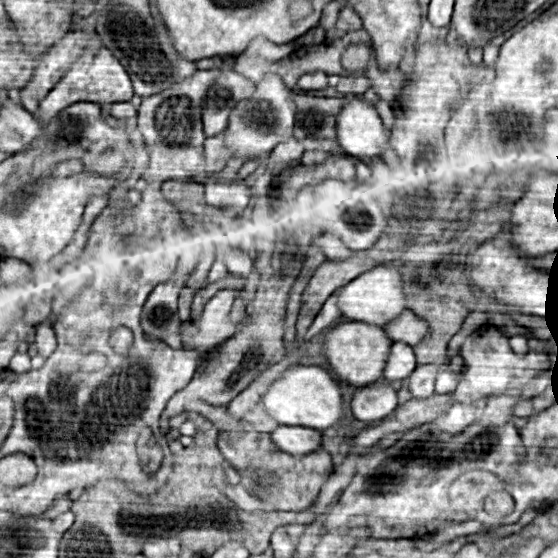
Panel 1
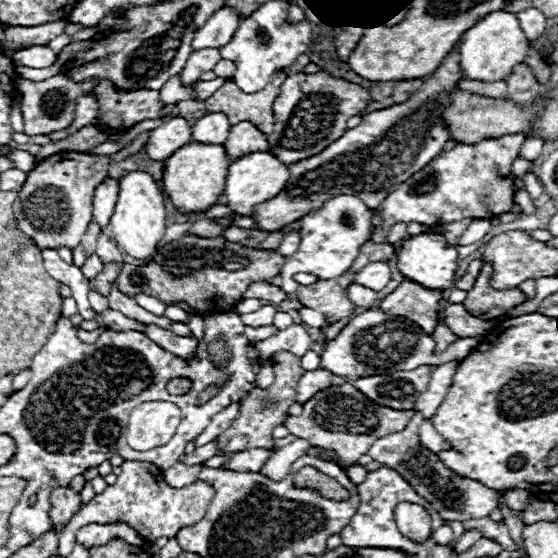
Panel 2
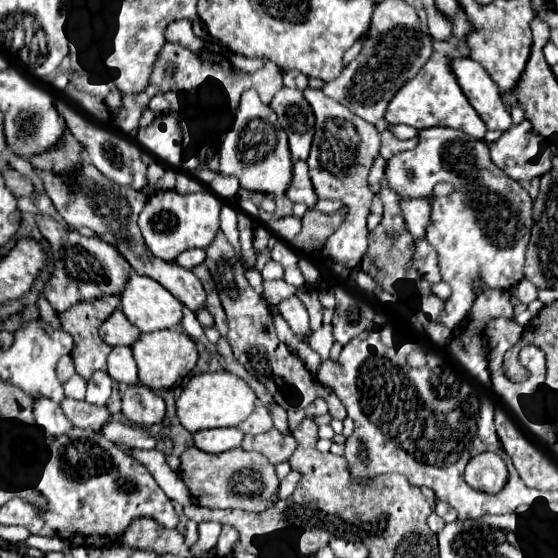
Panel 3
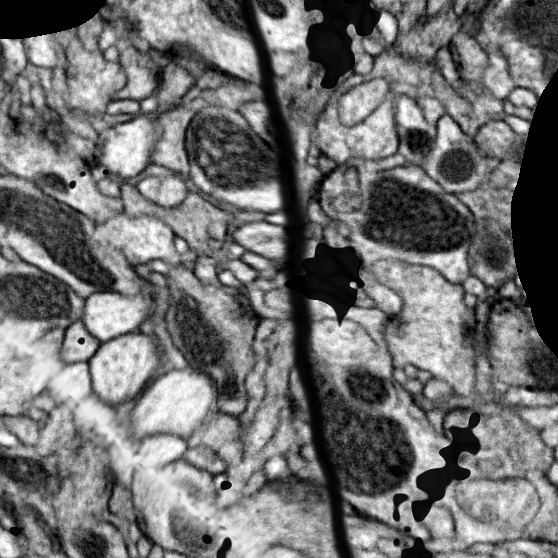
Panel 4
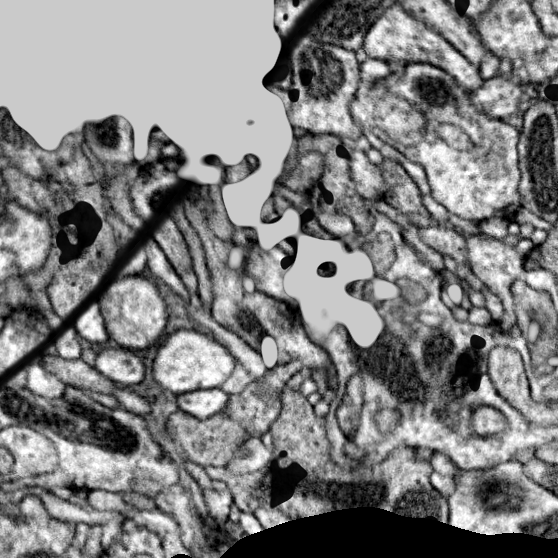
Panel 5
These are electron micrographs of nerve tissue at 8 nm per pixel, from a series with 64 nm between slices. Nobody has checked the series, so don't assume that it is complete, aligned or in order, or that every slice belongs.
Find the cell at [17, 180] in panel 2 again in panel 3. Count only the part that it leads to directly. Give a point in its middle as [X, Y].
[226, 542]

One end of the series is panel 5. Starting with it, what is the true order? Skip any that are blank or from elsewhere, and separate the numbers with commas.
5, 1, 3, 2, 4

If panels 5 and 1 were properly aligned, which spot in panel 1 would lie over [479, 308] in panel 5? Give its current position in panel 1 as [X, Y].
[20, 355]

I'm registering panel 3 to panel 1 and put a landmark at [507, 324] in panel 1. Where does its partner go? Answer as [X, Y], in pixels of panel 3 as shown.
[18, 320]

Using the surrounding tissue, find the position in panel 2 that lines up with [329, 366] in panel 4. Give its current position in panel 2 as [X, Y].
[135, 409]

